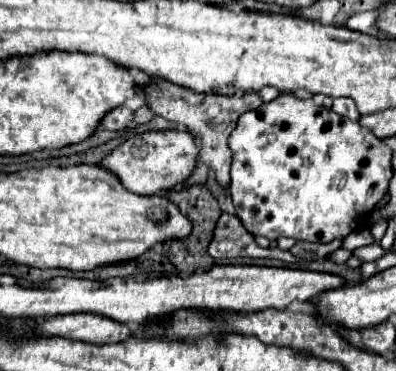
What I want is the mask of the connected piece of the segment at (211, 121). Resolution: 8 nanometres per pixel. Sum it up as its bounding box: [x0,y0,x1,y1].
[137,79,263,189]

